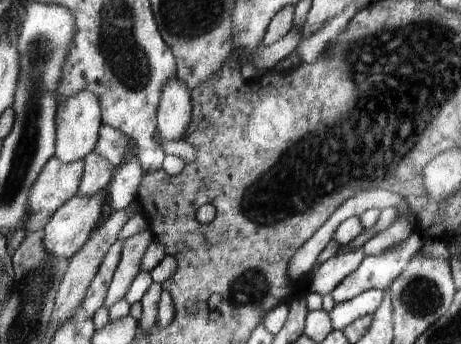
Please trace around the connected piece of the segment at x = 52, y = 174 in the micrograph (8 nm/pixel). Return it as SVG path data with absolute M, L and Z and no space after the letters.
M56 156L50 161L30 193L27 233L46 230L50 226L55 214L79 196L85 173L84 161L66 164Z

